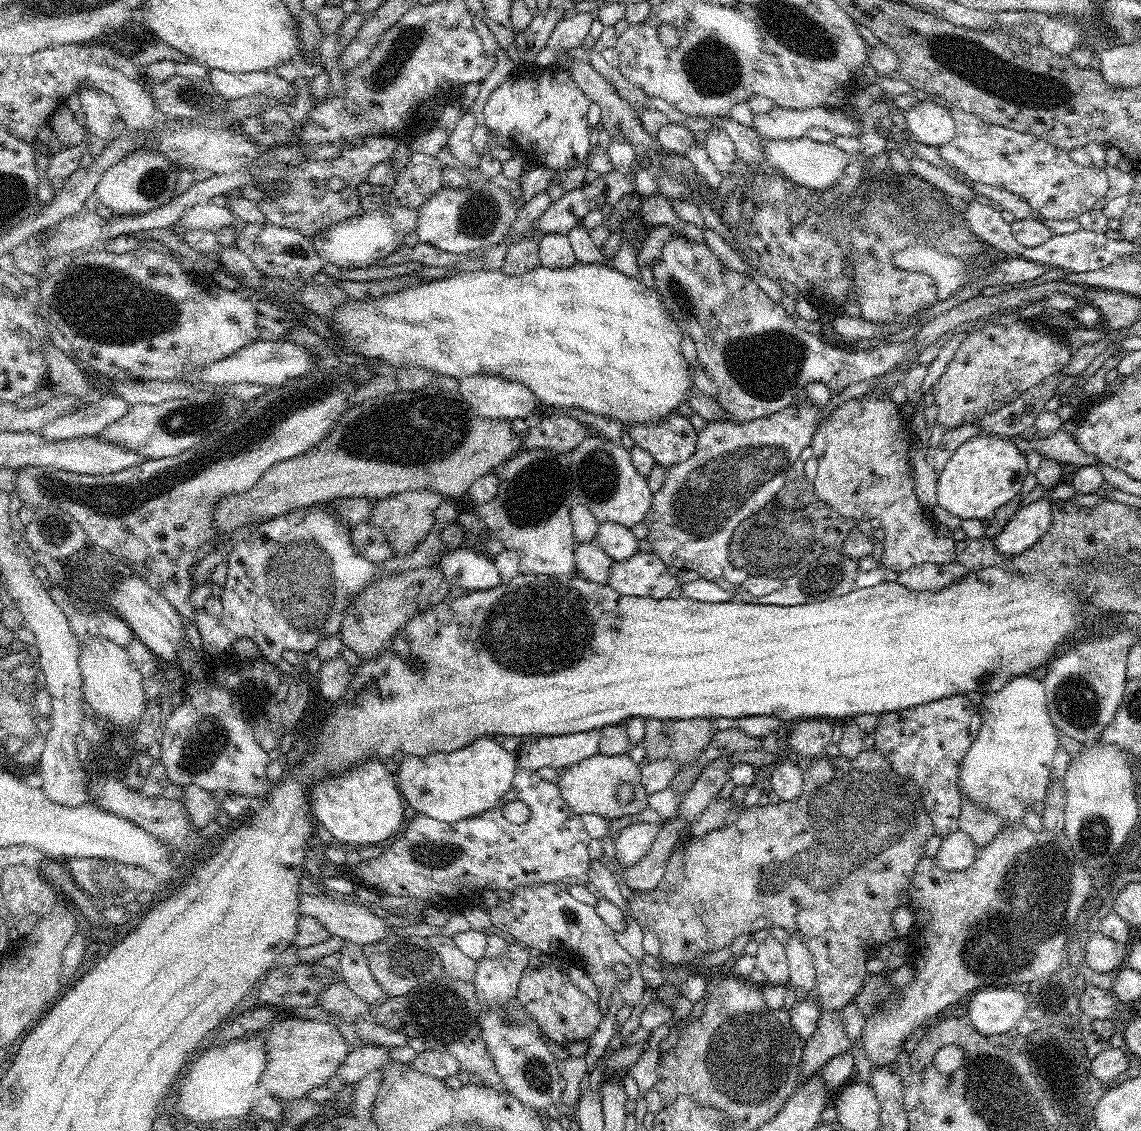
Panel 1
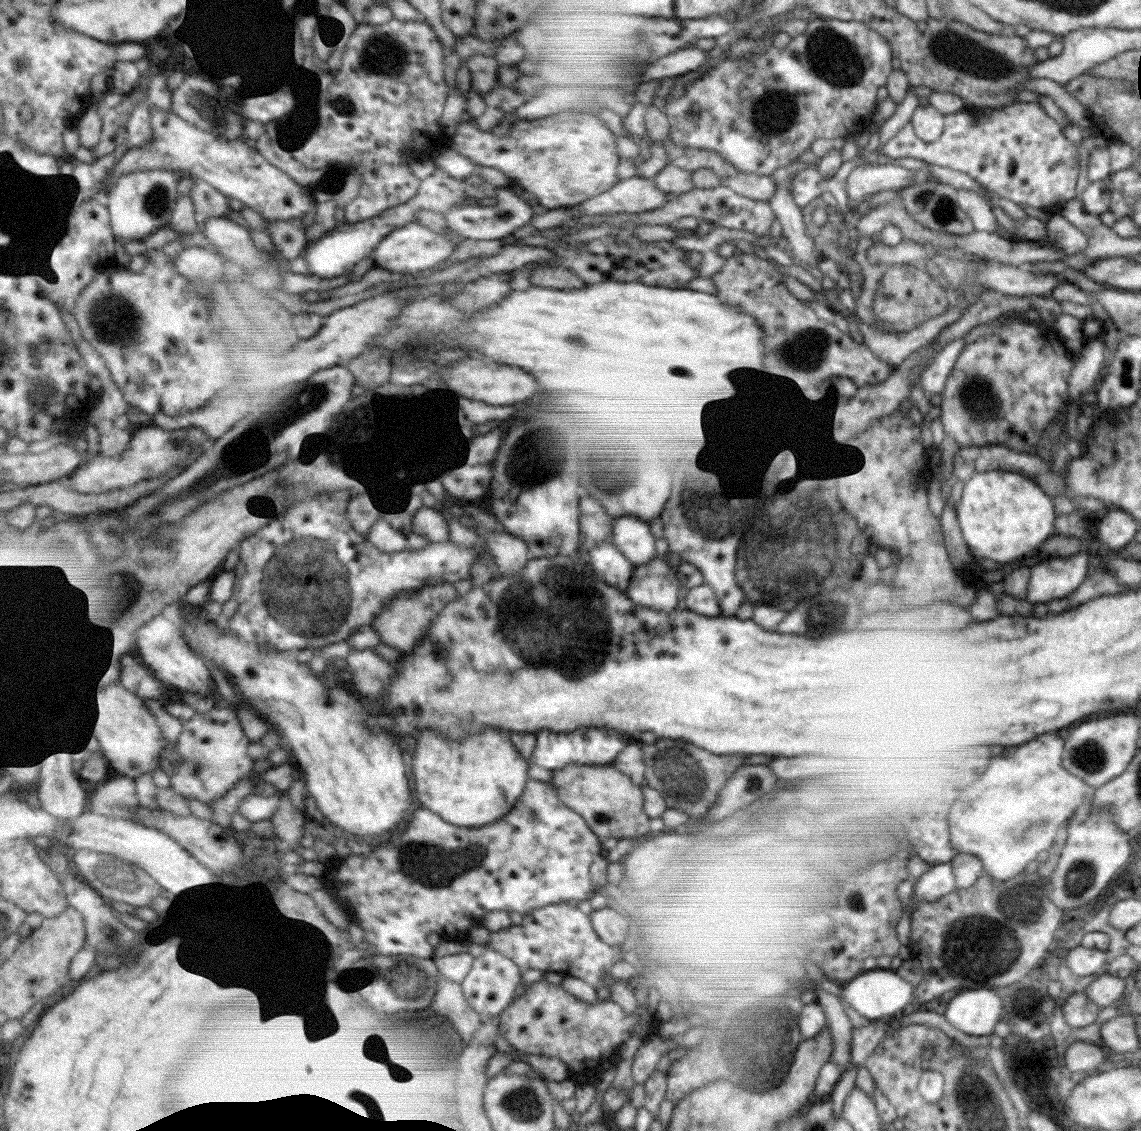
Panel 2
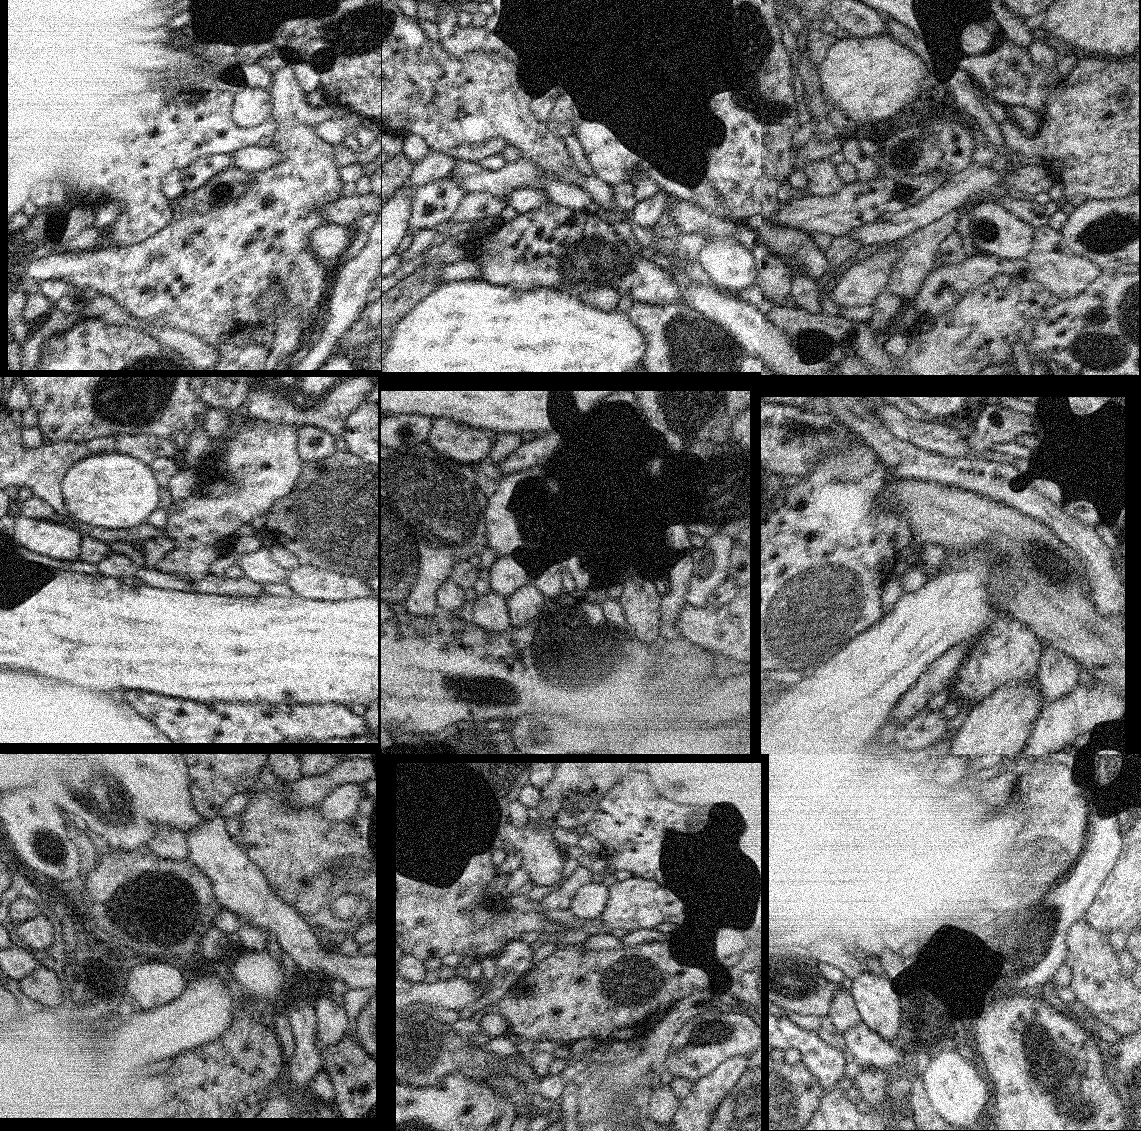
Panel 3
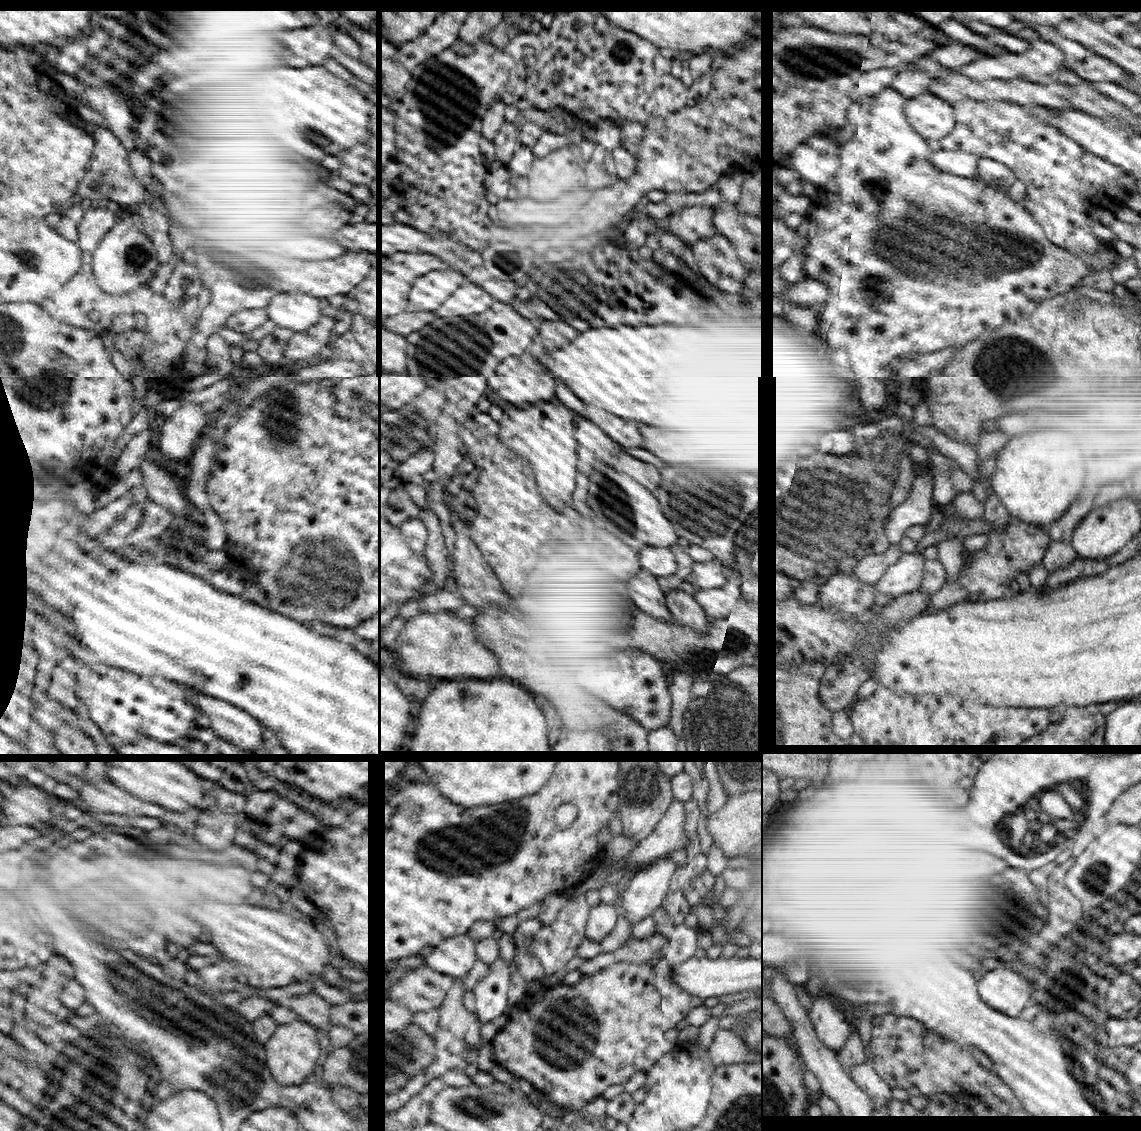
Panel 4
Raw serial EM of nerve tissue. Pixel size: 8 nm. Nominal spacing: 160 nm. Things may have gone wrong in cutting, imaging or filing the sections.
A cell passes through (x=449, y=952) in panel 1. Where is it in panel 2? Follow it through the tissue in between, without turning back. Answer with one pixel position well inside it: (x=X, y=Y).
(x=453, y=1003)

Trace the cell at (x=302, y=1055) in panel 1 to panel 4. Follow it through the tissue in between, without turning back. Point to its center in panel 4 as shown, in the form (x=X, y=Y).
(x=294, y=1052)

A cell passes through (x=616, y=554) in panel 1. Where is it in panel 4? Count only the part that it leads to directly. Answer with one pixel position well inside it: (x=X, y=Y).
(x=659, y=561)

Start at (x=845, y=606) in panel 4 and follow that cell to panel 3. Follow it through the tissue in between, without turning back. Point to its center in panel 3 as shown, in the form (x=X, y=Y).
(x=314, y=584)

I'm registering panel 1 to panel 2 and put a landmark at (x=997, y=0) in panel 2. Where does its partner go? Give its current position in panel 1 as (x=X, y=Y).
(x=1030, y=25)

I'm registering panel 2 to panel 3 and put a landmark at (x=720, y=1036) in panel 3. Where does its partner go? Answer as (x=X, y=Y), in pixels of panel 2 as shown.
(x=499, y=1111)

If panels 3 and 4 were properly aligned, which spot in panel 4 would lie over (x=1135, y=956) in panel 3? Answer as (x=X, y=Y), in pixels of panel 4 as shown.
(x=8, y=985)

